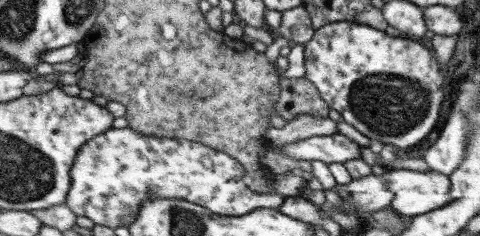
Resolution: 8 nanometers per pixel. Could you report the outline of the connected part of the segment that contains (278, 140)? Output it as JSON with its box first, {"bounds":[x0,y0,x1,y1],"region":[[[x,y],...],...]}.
{"bounds":[264,115,336,147],"region":[[[296,115],[287,120],[281,128],[272,126],[266,128],[264,137],[269,146],[279,147],[310,136],[330,136],[336,132],[336,122],[327,116],[320,118],[310,115]]]}

